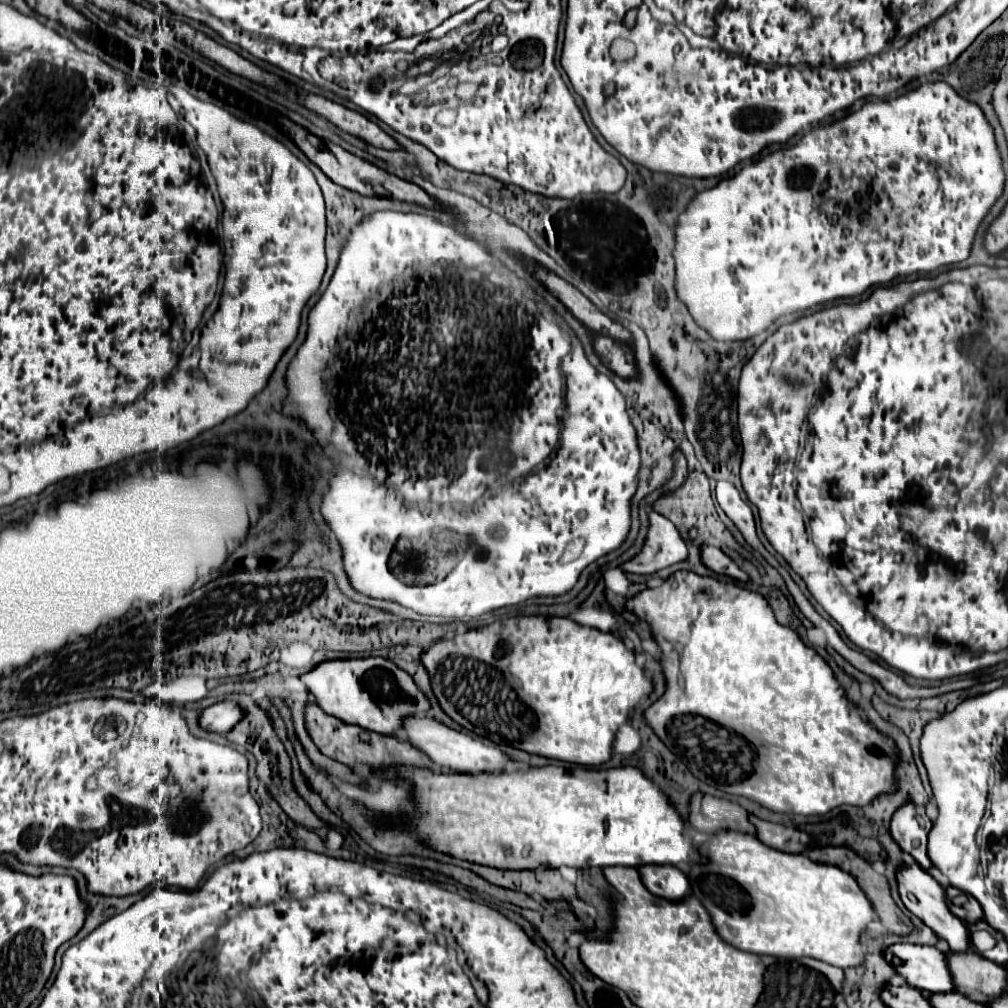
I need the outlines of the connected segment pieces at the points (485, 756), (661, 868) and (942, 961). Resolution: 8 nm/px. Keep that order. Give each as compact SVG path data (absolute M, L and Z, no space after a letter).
M406 717L402 721L402 727L408 735L408 741L420 751L424 751L440 769L452 771L452 773L480 773L480 771L502 771L504 763L510 761L508 755L504 755L495 743L484 737L471 735L463 731L454 731L430 717Z
M648 865L638 867L644 887L662 899L682 899L690 893L686 875L674 865Z
M896 943L886 947L882 955L908 985L922 993L948 993L952 989L946 955L936 947Z

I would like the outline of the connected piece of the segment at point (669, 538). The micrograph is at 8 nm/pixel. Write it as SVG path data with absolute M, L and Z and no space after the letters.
M652 511L648 515L648 533L642 551L630 561L622 563L622 569L628 573L646 575L664 569L668 565L674 565L678 561L684 561L686 557L688 557L688 549L680 533L672 525L672 521Z

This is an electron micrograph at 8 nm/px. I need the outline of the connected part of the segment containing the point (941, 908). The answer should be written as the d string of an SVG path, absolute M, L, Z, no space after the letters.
M916 863L914 865L902 865L896 871L896 883L898 883L900 899L906 905L906 909L910 913L914 913L918 919L922 919L924 925L928 925L940 939L944 939L950 945L950 951L966 951L966 949L970 949L970 933L968 933L966 925L948 911L944 889L938 885L938 881L932 875L928 875Z

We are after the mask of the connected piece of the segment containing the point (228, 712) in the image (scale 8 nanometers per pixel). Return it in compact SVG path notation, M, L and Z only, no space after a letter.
M222 701L200 713L200 727L210 733L228 733L240 721L240 715L242 711L232 701Z

